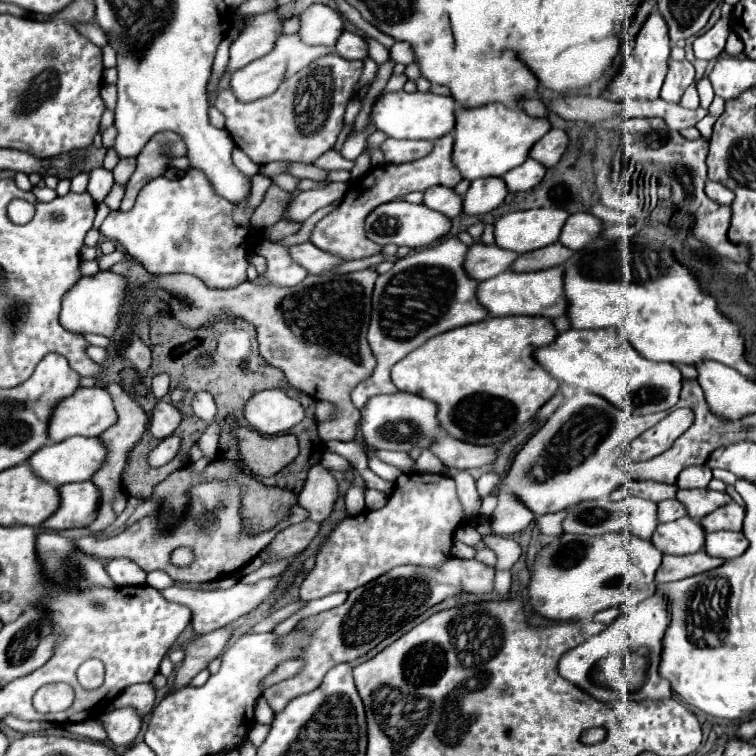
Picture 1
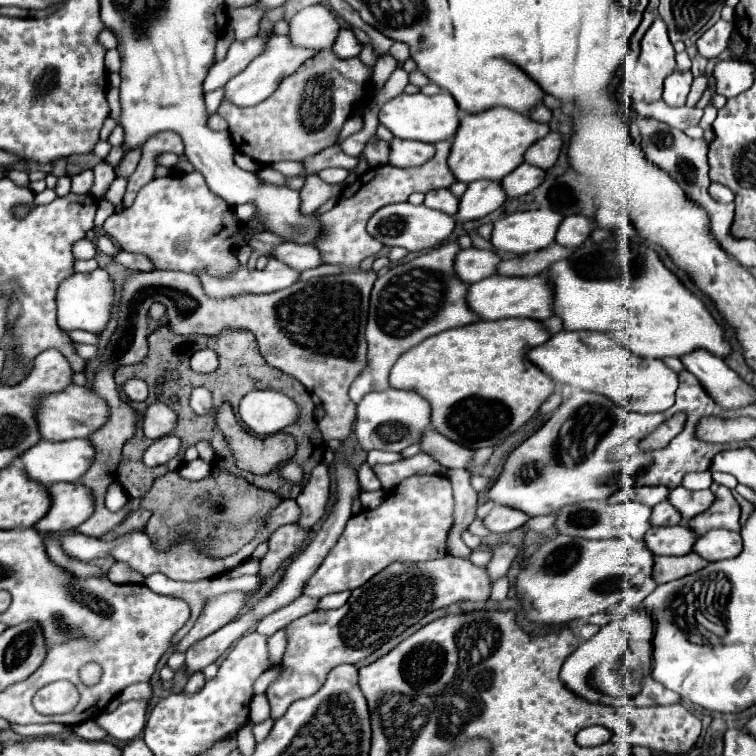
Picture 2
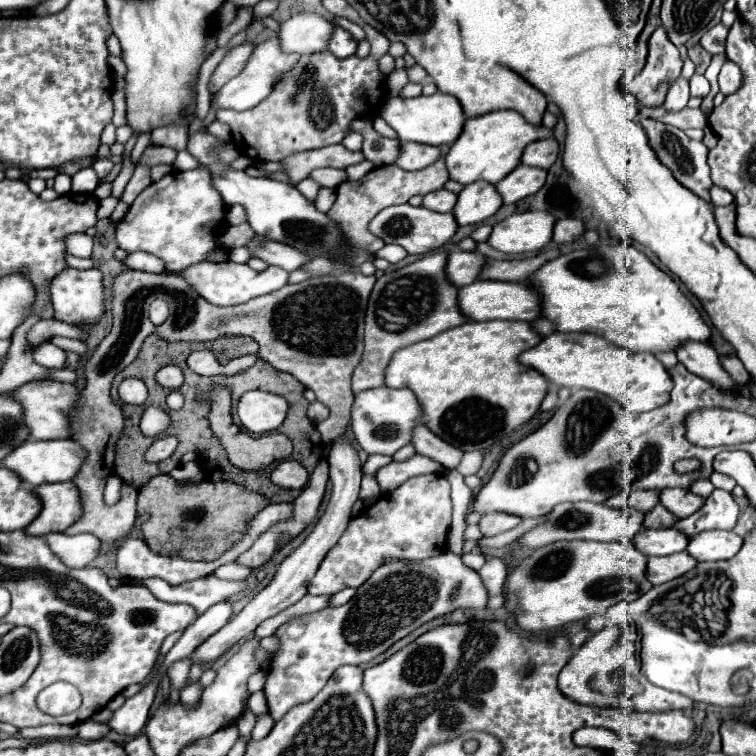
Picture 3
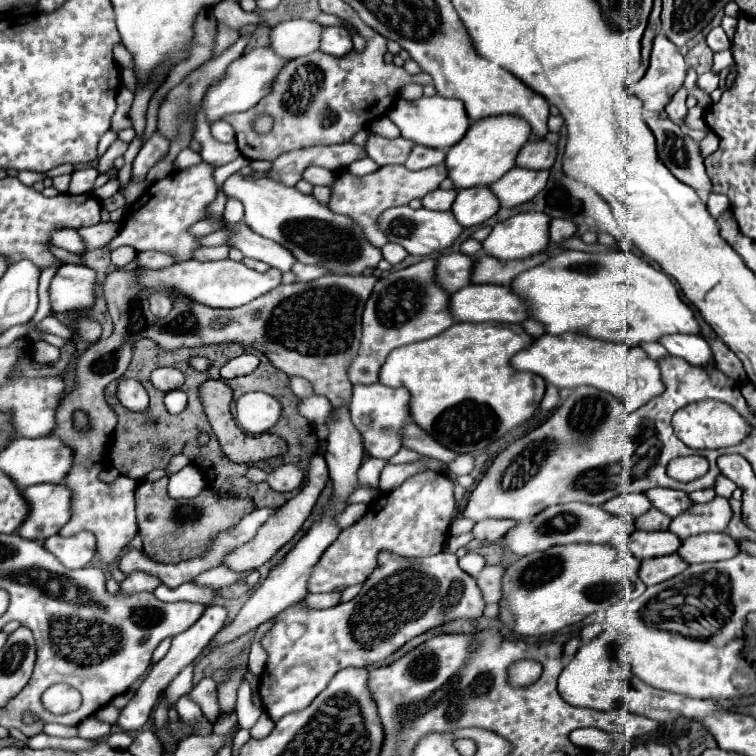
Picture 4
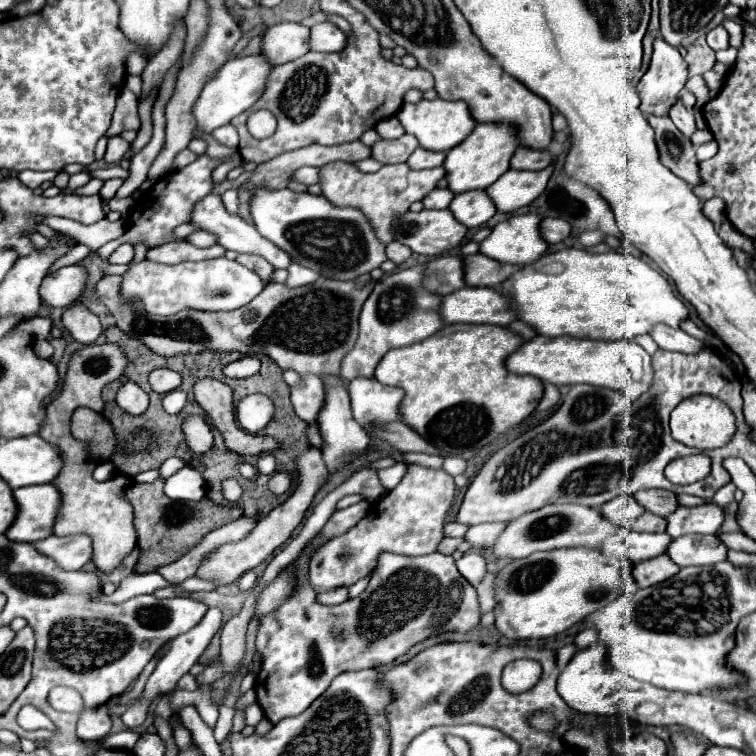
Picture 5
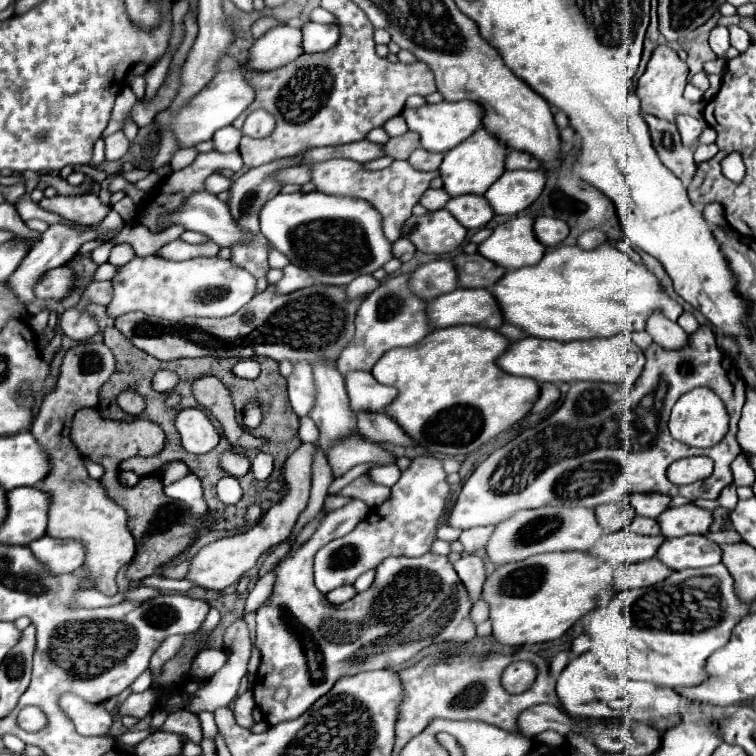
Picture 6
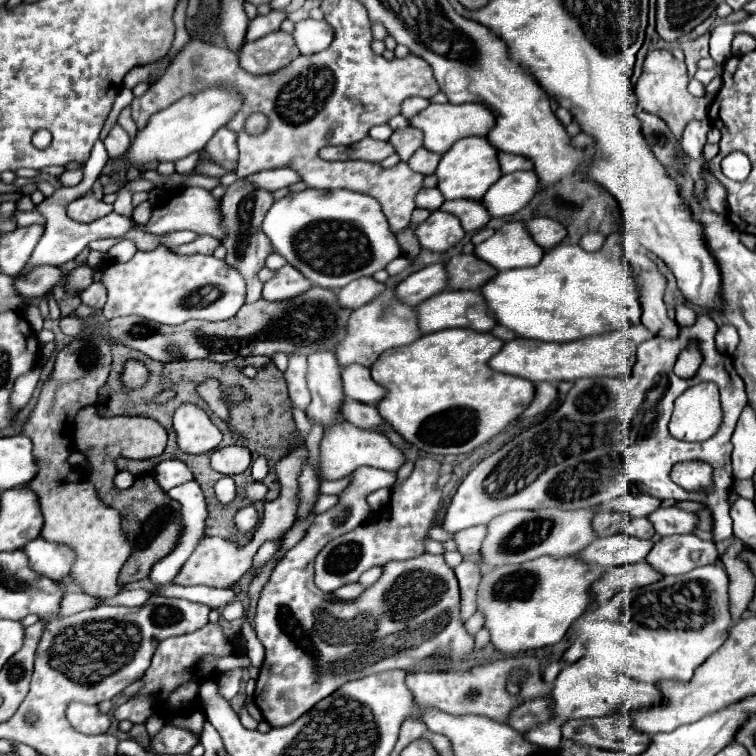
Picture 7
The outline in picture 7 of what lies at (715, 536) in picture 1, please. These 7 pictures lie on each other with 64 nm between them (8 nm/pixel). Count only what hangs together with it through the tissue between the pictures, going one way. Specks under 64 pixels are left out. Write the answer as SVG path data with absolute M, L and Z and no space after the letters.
M694 534L660 538L644 558L662 576L680 576L692 568L714 564L718 558L716 544L696 538Z

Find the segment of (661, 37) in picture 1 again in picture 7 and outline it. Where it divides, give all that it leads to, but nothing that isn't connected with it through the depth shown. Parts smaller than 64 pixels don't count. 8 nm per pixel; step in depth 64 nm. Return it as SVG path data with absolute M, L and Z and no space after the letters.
M652 50L648 52L644 66L642 66L642 74L636 82L636 96L638 96L638 108L662 118L668 128L672 128L672 134L678 140L676 146L676 160L682 158L682 132L684 132L684 124L692 122L692 120L700 120L702 116L708 116L708 106L710 100L708 98L696 98L690 96L688 92L688 72L686 72L686 64L678 62L670 50Z

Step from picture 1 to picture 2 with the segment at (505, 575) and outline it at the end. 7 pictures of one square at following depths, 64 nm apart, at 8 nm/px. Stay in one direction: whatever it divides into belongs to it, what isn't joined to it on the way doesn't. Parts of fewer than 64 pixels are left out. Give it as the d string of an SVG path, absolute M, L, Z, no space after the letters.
M500 578L500 580L498 580L498 584L494 584L494 586L492 586L490 600L500 602L500 600L504 600L504 598L506 598L506 594L508 594L508 578Z

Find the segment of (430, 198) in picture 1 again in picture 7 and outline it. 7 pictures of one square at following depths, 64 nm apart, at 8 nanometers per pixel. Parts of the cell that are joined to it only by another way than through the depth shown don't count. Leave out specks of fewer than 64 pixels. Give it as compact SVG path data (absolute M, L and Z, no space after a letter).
M422 188L422 190L416 194L414 202L416 202L418 208L426 208L426 210L434 212L434 210L440 208L440 204L444 202L444 198L440 196L440 190L438 190L438 188Z

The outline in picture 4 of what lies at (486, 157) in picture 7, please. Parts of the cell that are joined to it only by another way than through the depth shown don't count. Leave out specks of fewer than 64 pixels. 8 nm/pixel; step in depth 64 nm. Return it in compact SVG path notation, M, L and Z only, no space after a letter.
M492 116L470 124L464 140L452 146L446 154L448 178L454 182L456 190L490 186L500 180L510 168L514 168L514 158L518 150L530 140L530 126L516 116Z

